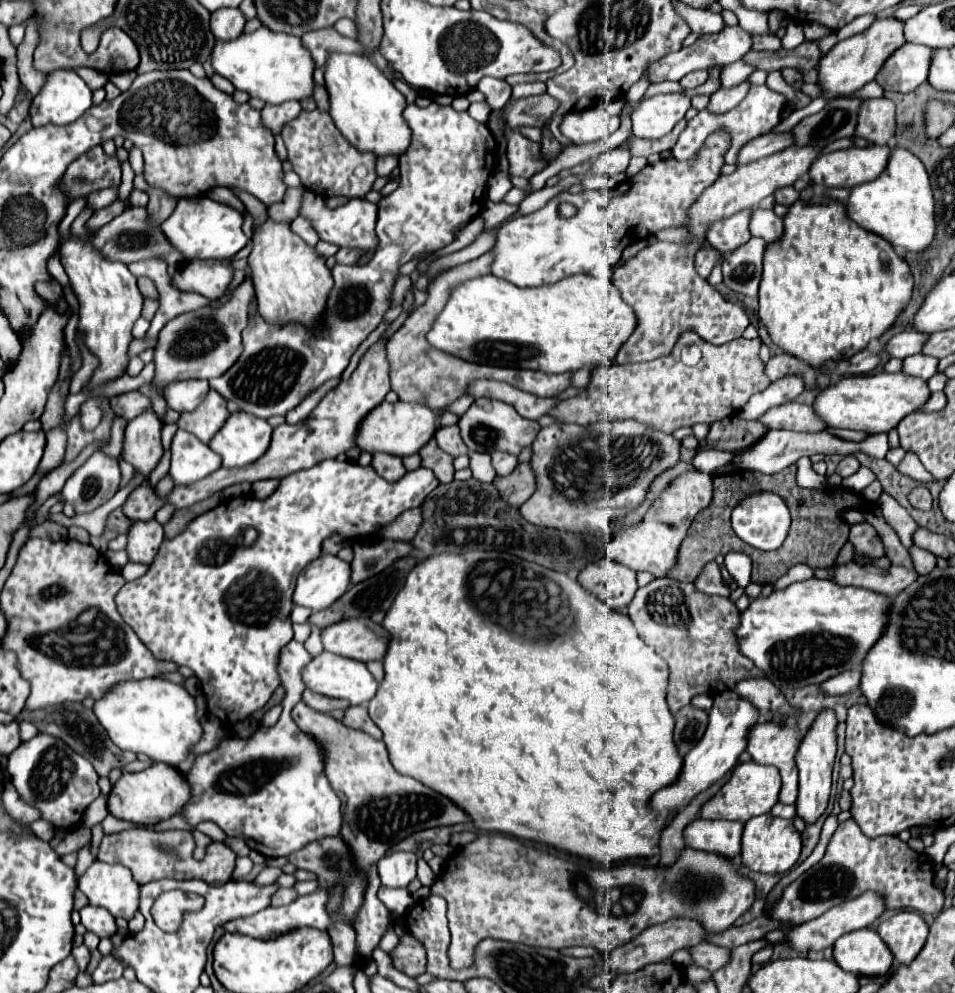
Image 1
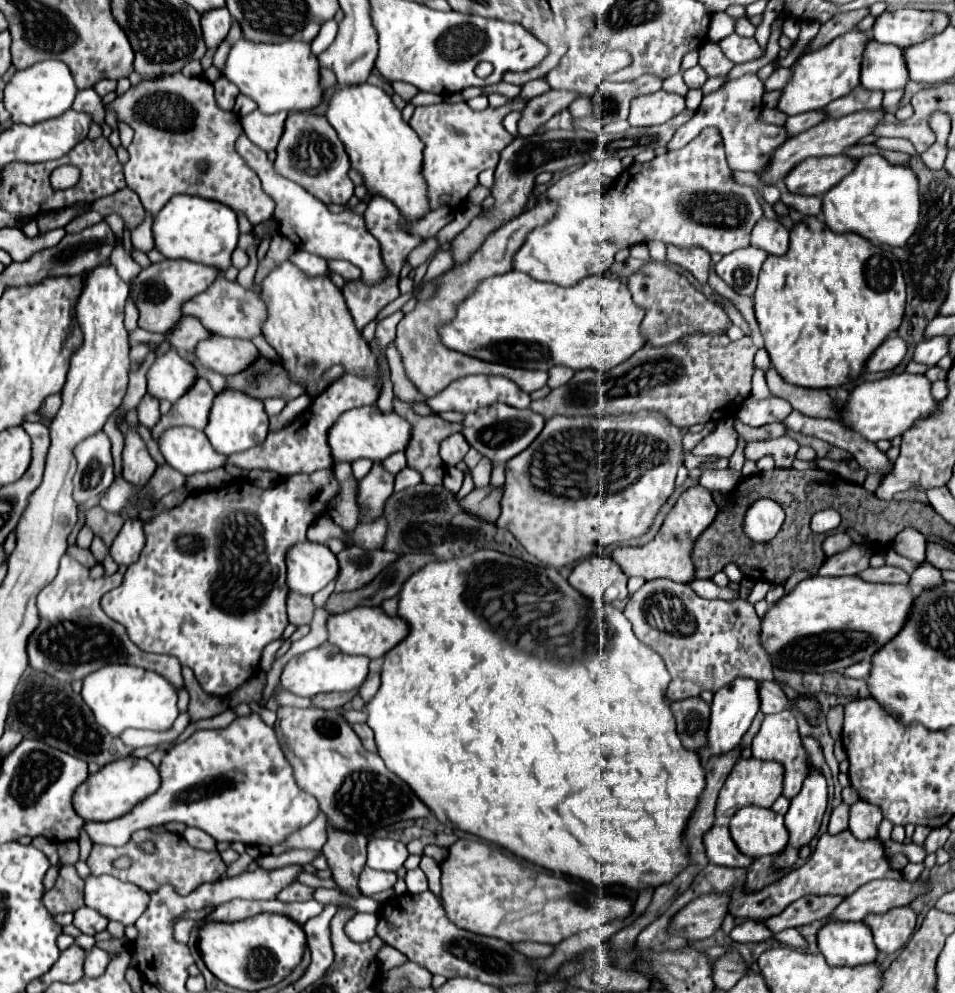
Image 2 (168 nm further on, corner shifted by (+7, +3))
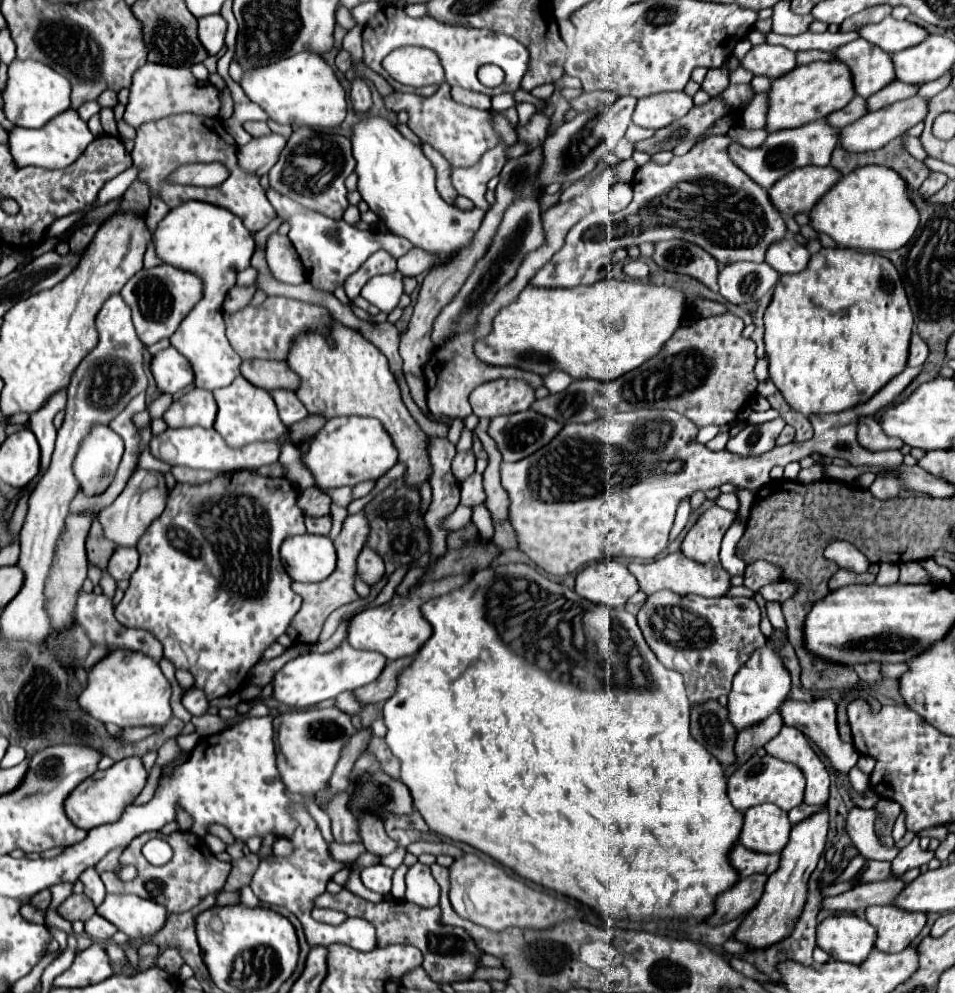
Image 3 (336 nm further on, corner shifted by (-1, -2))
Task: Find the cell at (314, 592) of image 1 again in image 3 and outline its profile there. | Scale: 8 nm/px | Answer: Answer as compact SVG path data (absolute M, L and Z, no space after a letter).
M324 535L288 537L280 547L280 557L292 581L324 581L336 567L334 545Z

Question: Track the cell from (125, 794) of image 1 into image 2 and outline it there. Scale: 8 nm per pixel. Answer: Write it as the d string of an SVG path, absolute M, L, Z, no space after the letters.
M126 756L106 764L96 774L90 774L88 780L82 786L78 786L74 794L74 808L86 822L116 820L118 816L124 816L134 806L138 806L142 800L146 800L146 796L152 796L160 788L160 784L162 784L160 772L152 762L148 762L146 758Z

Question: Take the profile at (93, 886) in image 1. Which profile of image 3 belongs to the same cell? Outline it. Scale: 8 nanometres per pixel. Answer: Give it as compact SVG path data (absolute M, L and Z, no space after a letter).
M106 895L96 911L124 931L132 941L158 933L168 919L164 905L138 895Z

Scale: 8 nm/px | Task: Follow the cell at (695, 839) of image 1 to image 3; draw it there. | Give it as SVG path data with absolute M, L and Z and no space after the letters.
M736 845L732 849L732 853L730 853L730 863L740 873L740 877L754 875L754 873L772 875L778 869L778 865L780 865L780 853L766 855L766 853L750 851L744 845Z

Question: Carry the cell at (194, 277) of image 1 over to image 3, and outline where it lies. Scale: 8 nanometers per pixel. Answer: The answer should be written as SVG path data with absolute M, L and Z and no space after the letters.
M158 265L138 271L120 291L126 305L132 309L132 321L140 341L150 347L152 343L170 337L192 307L202 299L202 281L192 273L176 269L172 265Z

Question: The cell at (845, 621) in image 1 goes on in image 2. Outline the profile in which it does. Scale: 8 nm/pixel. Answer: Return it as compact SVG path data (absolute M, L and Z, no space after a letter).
M812 576L796 584L792 592L774 602L760 620L760 640L766 654L772 658L772 666L794 672L842 672L844 668L870 660L892 636L900 632L910 612L914 594L908 586L900 584L870 584L858 576Z

